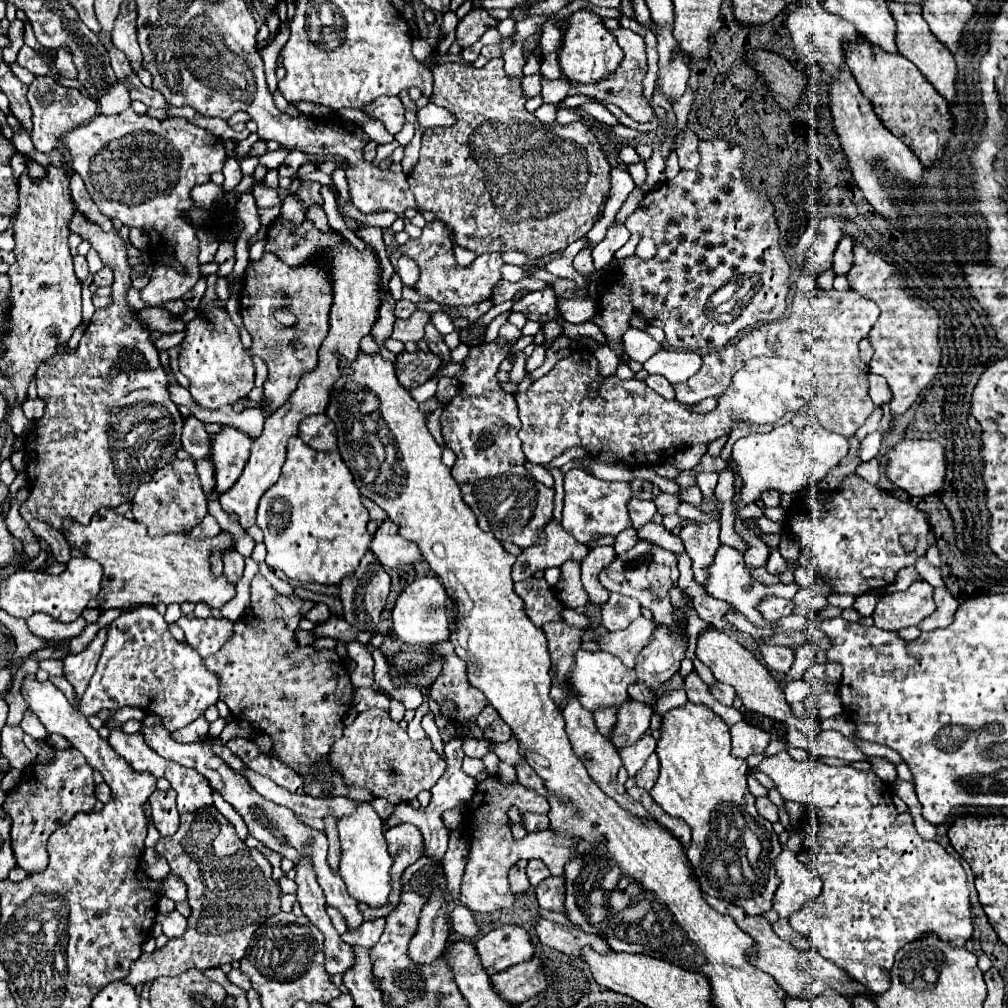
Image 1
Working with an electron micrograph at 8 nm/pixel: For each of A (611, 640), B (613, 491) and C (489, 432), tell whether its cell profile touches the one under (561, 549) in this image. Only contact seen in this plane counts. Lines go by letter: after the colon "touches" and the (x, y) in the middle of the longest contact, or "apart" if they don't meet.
A: apart
B: touches (571, 534)
C: touches (543, 535)

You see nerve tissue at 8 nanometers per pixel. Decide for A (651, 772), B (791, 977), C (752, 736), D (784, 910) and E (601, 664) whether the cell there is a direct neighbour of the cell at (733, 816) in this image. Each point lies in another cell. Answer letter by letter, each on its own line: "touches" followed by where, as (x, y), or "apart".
A: touches (658, 770)
B: touches (731, 903)
C: touches (730, 746)
D: touches (776, 876)
E: apart

